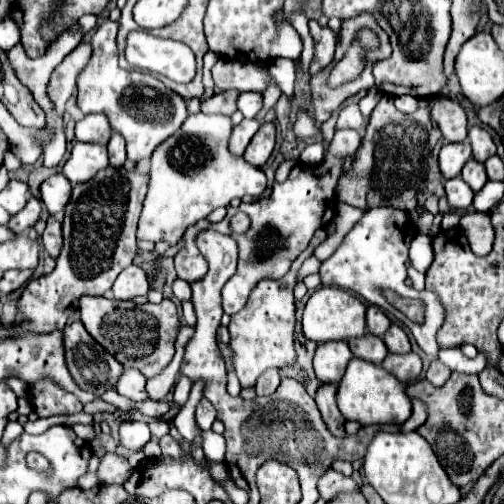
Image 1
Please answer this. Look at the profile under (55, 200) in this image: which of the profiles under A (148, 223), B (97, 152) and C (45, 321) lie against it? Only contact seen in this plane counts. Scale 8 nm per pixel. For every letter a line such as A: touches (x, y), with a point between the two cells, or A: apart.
A: apart
B: touches (67, 178)
C: touches (69, 198)

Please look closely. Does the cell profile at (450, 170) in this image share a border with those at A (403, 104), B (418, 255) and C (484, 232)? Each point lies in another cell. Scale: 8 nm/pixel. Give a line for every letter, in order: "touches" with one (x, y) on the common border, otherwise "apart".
A: apart
B: apart
C: apart

